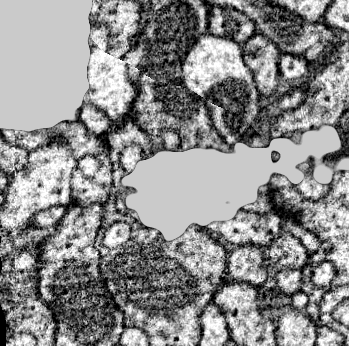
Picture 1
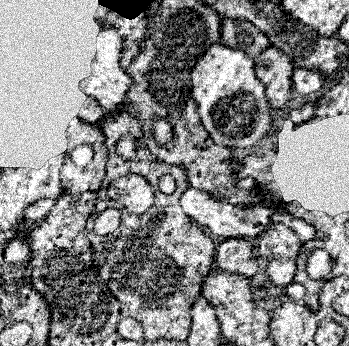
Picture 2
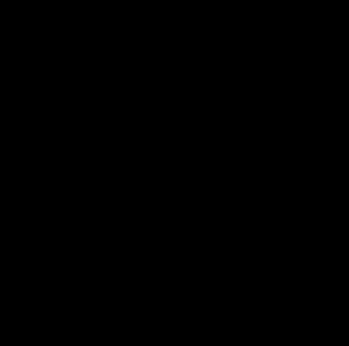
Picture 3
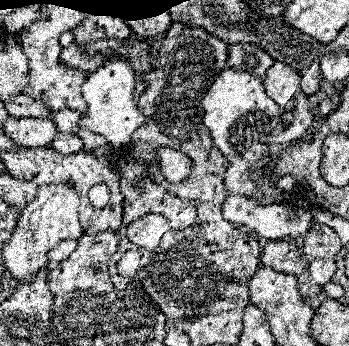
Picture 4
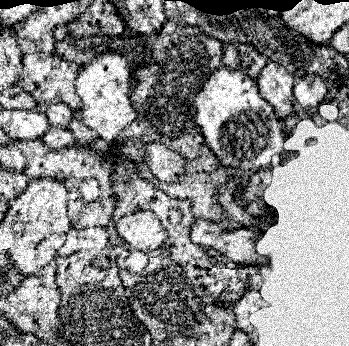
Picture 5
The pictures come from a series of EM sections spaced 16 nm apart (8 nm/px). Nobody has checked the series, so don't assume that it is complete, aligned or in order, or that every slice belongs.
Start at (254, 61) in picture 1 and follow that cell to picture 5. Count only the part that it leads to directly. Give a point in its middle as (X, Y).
(275, 83)

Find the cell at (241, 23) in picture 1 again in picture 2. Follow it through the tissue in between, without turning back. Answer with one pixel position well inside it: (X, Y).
(235, 33)

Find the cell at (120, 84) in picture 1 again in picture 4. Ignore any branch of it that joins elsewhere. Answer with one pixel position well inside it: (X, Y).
(109, 92)

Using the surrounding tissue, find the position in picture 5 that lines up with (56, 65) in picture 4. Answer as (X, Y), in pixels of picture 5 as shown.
(50, 59)

